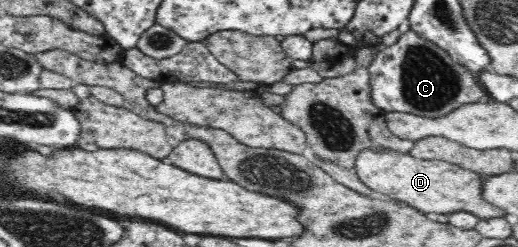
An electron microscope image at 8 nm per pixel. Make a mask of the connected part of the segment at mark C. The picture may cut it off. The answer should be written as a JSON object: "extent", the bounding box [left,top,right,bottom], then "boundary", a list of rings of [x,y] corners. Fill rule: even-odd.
{"extent":[368,28,488,117],"boundary":[[[410,28],[406,33],[401,33],[398,41],[381,50],[368,67],[370,72],[370,89],[372,101],[376,107],[385,112],[413,113],[422,117],[442,117],[453,109],[464,104],[482,101],[488,94],[464,65],[457,64],[452,57],[428,39],[421,38]]]}

